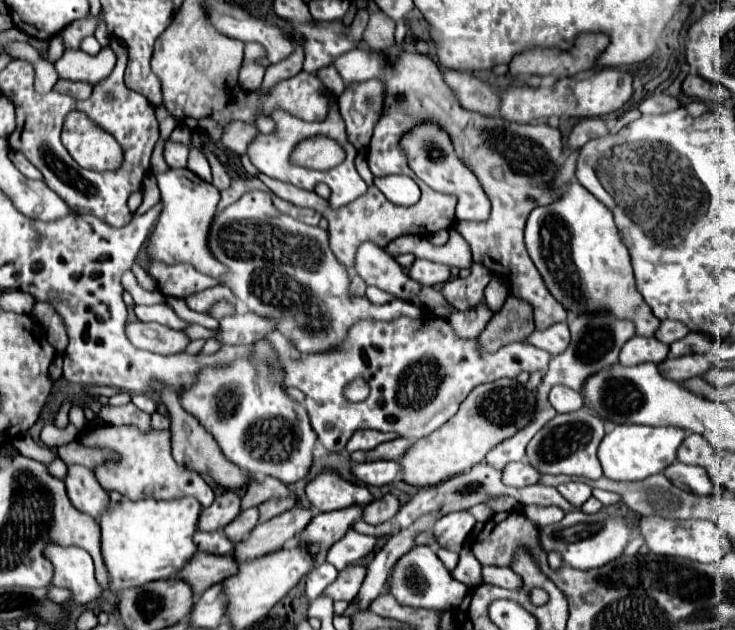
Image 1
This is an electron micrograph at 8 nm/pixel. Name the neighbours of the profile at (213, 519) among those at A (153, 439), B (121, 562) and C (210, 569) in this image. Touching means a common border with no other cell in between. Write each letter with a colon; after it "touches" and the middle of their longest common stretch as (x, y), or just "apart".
A: touches (211, 503)
B: touches (198, 519)
C: apart

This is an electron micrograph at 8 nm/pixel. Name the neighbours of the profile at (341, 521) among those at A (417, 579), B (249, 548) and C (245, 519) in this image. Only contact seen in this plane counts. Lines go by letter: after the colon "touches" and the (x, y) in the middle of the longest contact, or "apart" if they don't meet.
A: apart
B: touches (307, 525)
C: apart

